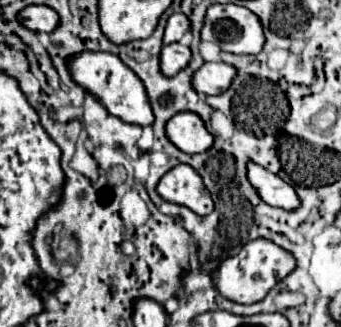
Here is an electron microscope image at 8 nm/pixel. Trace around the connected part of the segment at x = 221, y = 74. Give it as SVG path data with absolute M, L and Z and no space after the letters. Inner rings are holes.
M205 62L193 74L193 86L199 94L223 94L237 78L237 68L225 62Z

